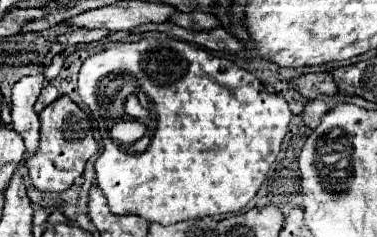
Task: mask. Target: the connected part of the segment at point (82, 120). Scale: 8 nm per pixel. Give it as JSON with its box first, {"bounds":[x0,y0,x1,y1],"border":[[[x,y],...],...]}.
{"bounds":[25,95,99,191],"border":[[[65,95],[47,105],[39,113],[39,121],[41,121],[39,147],[25,161],[25,167],[29,171],[33,187],[37,187],[39,191],[65,191],[73,185],[77,177],[81,177],[87,159],[95,155],[99,149],[91,133],[91,123],[87,115]]]}

